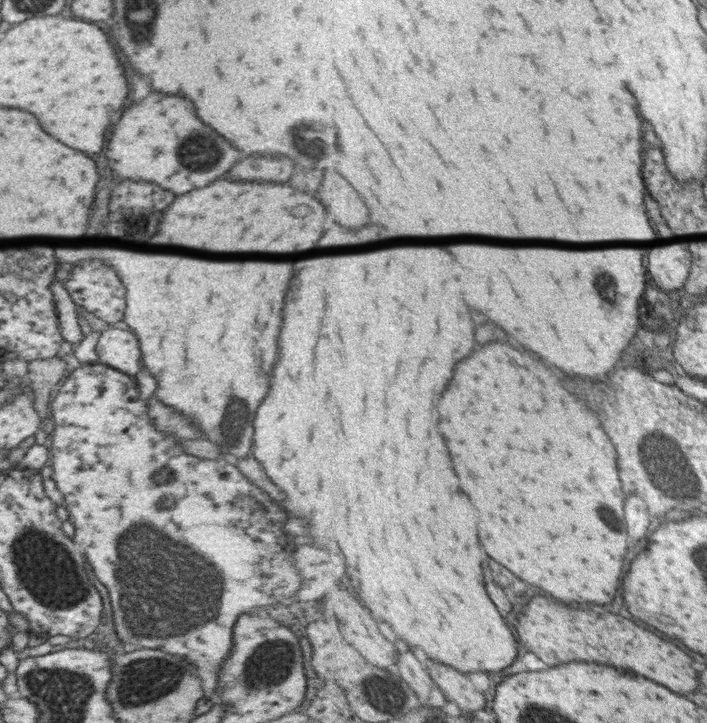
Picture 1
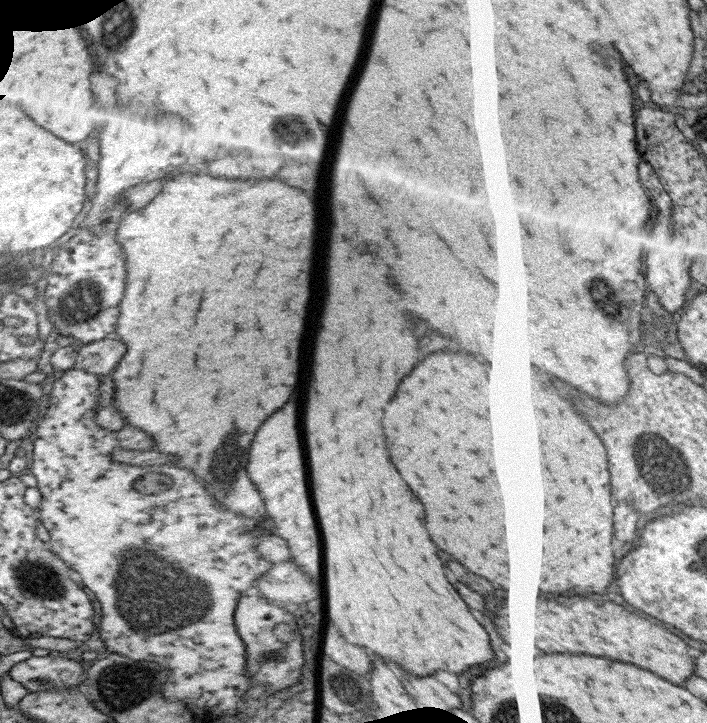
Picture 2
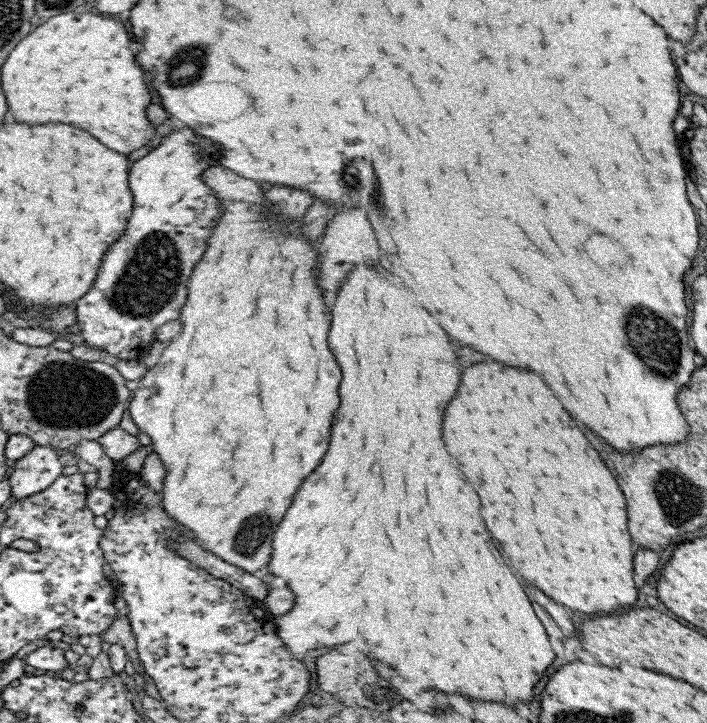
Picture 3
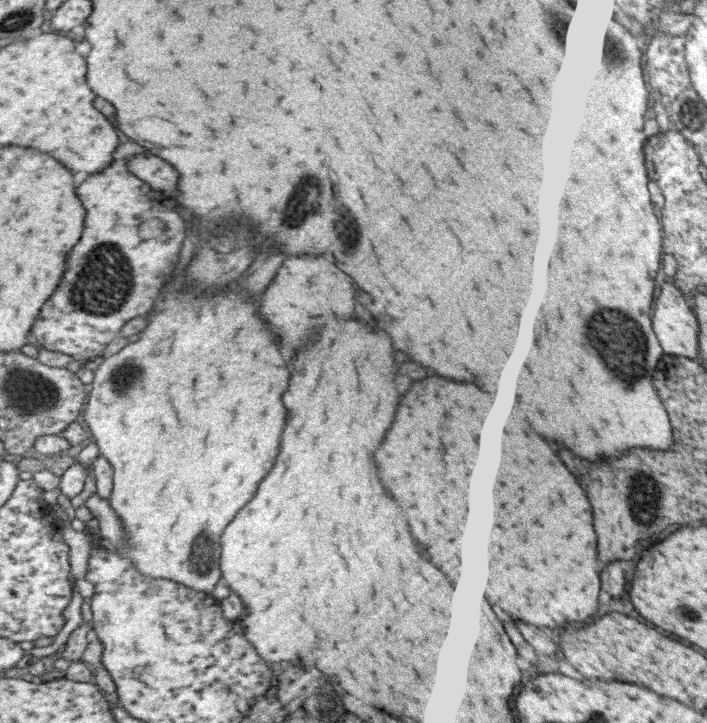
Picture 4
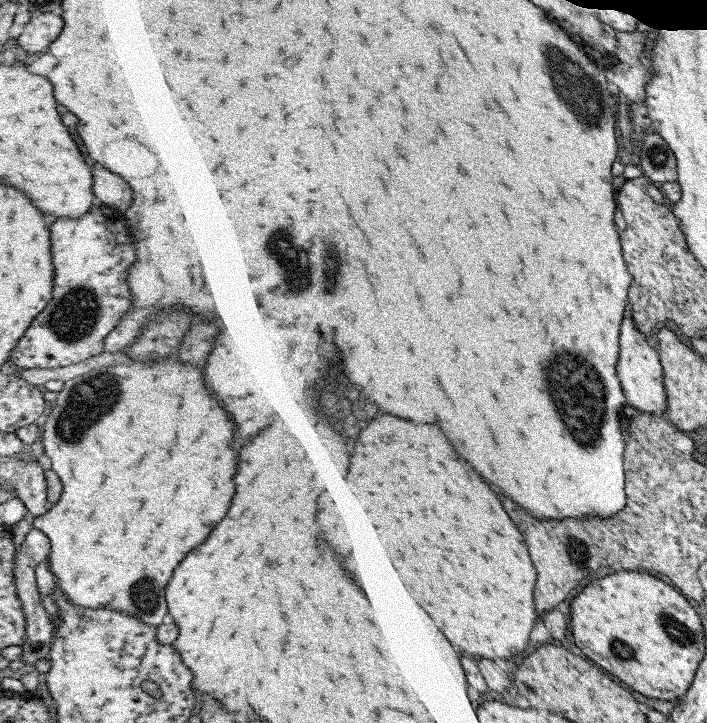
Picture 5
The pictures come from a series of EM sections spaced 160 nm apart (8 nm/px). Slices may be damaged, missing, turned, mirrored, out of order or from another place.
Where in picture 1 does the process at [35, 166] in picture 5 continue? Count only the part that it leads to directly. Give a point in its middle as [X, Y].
[65, 71]

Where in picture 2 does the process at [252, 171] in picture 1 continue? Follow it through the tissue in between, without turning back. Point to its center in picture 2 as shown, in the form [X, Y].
[235, 167]

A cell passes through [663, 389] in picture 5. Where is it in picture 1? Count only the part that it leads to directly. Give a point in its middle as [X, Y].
[670, 263]

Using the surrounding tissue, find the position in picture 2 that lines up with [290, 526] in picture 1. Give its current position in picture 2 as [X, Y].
[288, 529]

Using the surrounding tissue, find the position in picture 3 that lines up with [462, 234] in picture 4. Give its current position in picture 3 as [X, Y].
[499, 236]

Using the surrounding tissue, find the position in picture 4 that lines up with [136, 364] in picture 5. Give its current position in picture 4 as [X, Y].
[174, 335]

